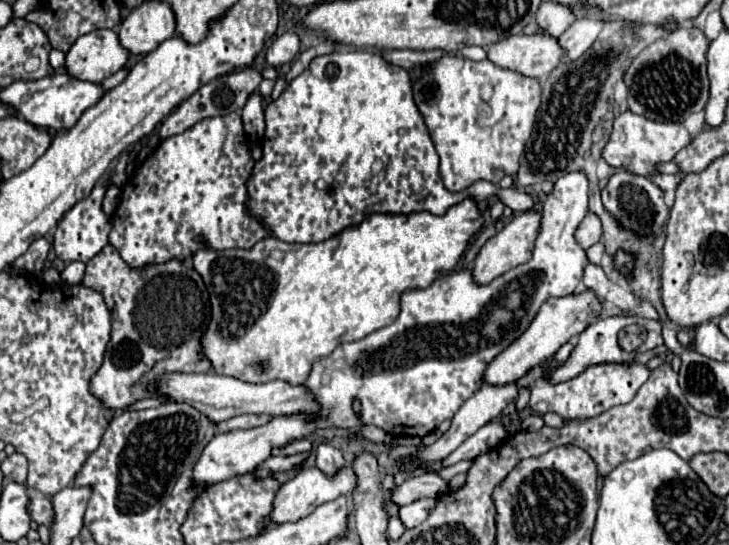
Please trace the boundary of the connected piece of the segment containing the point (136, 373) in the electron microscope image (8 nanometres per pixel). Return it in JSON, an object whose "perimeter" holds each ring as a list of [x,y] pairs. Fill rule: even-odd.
{"perimeter":[[[107,244],[101,252],[97,252],[89,262],[83,276],[83,286],[93,288],[105,296],[105,302],[113,316],[113,330],[111,340],[107,344],[105,360],[95,378],[91,380],[91,392],[101,398],[107,408],[125,410],[137,400],[153,398],[155,392],[149,394],[149,378],[151,386],[155,378],[163,372],[197,372],[205,374],[211,372],[211,362],[201,354],[201,338],[211,322],[211,306],[209,306],[209,292],[191,264],[181,262],[177,258],[167,260],[163,264],[147,264],[143,268],[131,268],[119,252]]]}

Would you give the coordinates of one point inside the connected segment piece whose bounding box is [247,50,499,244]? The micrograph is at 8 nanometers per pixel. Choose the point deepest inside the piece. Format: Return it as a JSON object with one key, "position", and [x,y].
{"position":[349,108]}

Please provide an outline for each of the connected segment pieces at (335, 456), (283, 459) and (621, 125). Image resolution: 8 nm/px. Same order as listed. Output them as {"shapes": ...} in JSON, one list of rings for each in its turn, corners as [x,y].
{"shapes":[[[[327,442],[317,446],[315,456],[317,456],[317,468],[321,468],[325,474],[335,474],[335,470],[345,466],[343,454],[337,448],[333,448],[331,444],[327,444]]],[[[295,454],[295,456],[269,456],[261,466],[255,468],[255,474],[265,478],[271,476],[275,472],[287,472],[293,470],[295,466],[299,466],[309,454]]],[[[631,110],[623,112],[621,116],[615,118],[611,138],[603,150],[603,158],[617,168],[627,168],[633,174],[639,176],[649,176],[655,174],[655,164],[657,162],[669,162],[673,156],[691,142],[689,132],[683,128],[683,124],[677,122],[653,122],[649,118],[643,118],[639,114],[633,114]]]]}

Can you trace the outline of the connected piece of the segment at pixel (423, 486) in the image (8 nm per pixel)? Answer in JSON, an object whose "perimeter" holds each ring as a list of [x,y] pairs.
{"perimeter":[[[423,474],[417,478],[411,476],[403,484],[393,486],[389,496],[397,506],[407,506],[419,498],[439,498],[447,490],[449,484],[443,478],[439,478],[437,474]]]}

